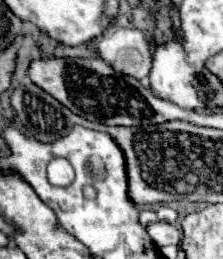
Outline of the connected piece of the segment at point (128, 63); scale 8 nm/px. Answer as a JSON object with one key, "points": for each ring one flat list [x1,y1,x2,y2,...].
{"points":[[116,28,98,42,100,58,106,60,116,72,142,80,152,66,150,46,140,30]]}

